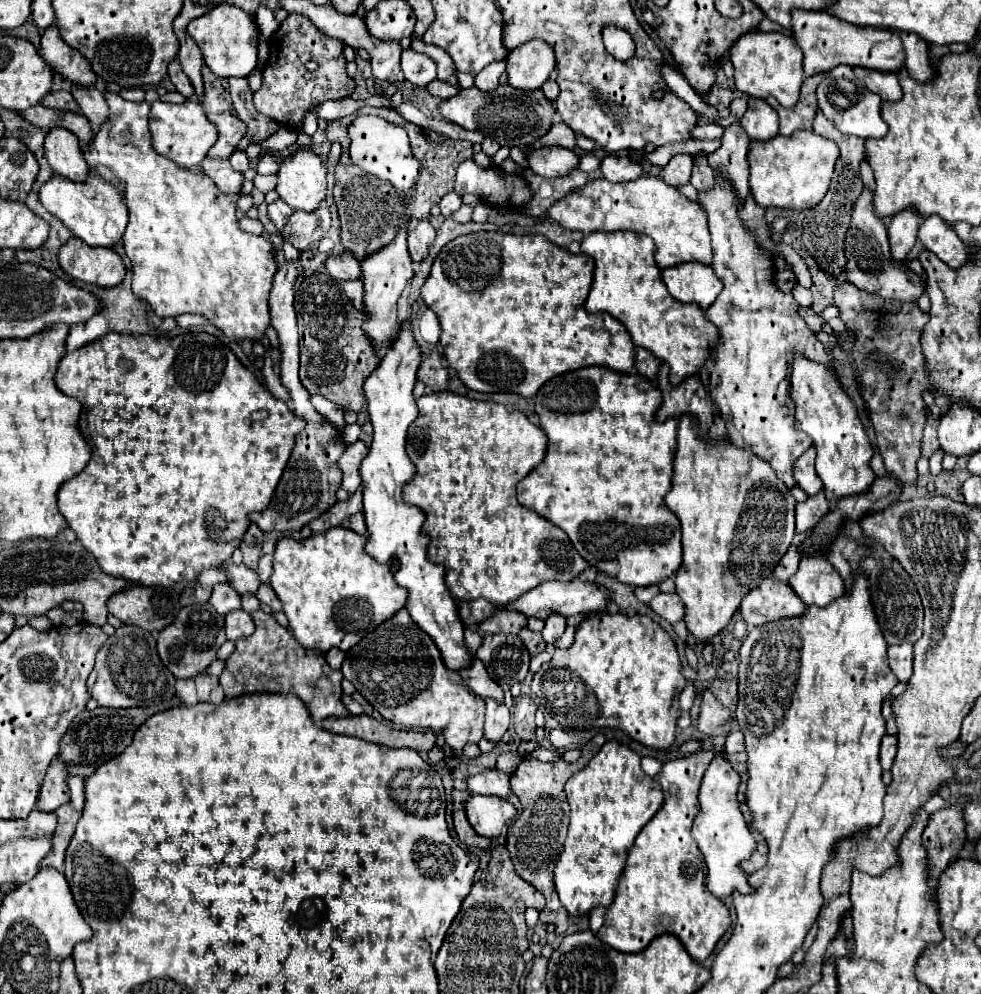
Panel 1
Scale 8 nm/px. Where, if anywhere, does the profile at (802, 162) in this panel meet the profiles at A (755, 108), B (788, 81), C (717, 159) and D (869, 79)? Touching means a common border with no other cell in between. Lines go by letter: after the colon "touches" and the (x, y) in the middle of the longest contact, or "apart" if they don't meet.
A: touches (766, 140)
B: apart
C: touches (748, 166)
D: apart

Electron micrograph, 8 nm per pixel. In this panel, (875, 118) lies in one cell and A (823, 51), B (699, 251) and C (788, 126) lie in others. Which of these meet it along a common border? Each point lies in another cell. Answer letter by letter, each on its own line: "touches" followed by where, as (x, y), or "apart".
A: touches (839, 65)
B: apart
C: touches (816, 91)

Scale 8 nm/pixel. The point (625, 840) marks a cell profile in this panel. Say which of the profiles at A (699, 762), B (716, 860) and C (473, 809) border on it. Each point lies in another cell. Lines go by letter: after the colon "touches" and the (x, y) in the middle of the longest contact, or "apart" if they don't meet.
A: touches (632, 846)
B: apart
C: apart

